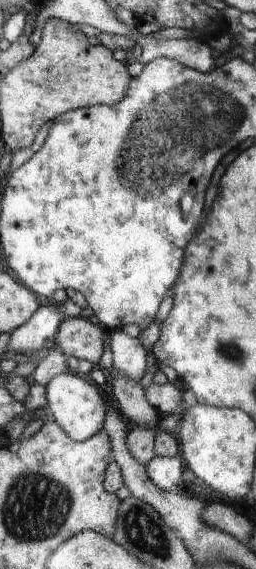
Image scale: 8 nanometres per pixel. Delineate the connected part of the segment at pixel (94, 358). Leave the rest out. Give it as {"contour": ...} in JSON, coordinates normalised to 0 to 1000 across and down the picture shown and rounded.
{"contour":[[[262,559],[215,587],[215,612],[258,629],[340,633],[367,645],[387,645],[410,612],[414,585],[418,582],[367,561]]]}

